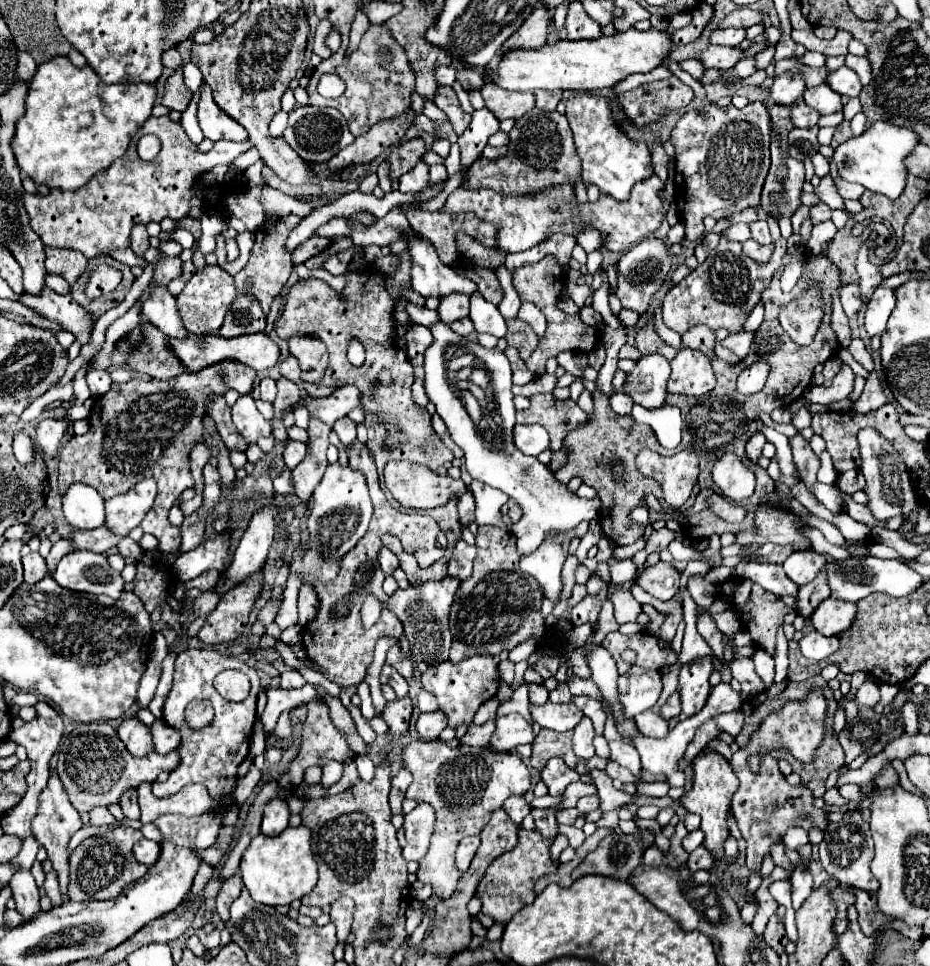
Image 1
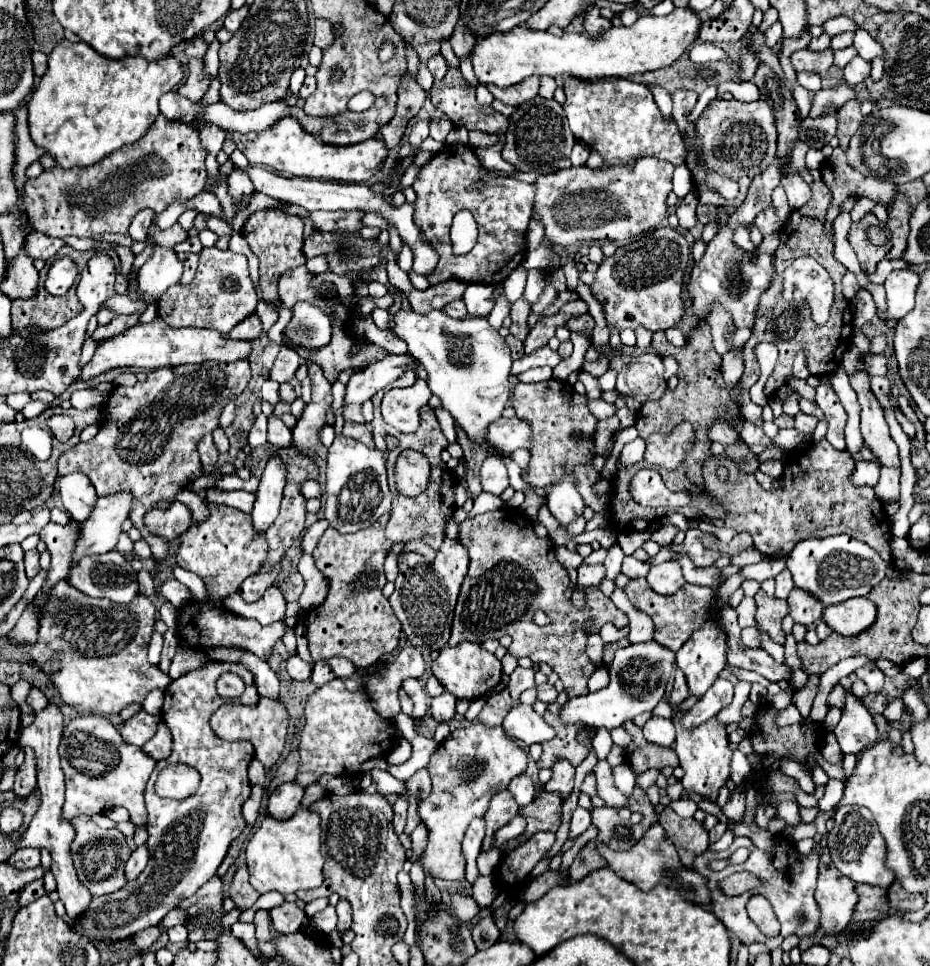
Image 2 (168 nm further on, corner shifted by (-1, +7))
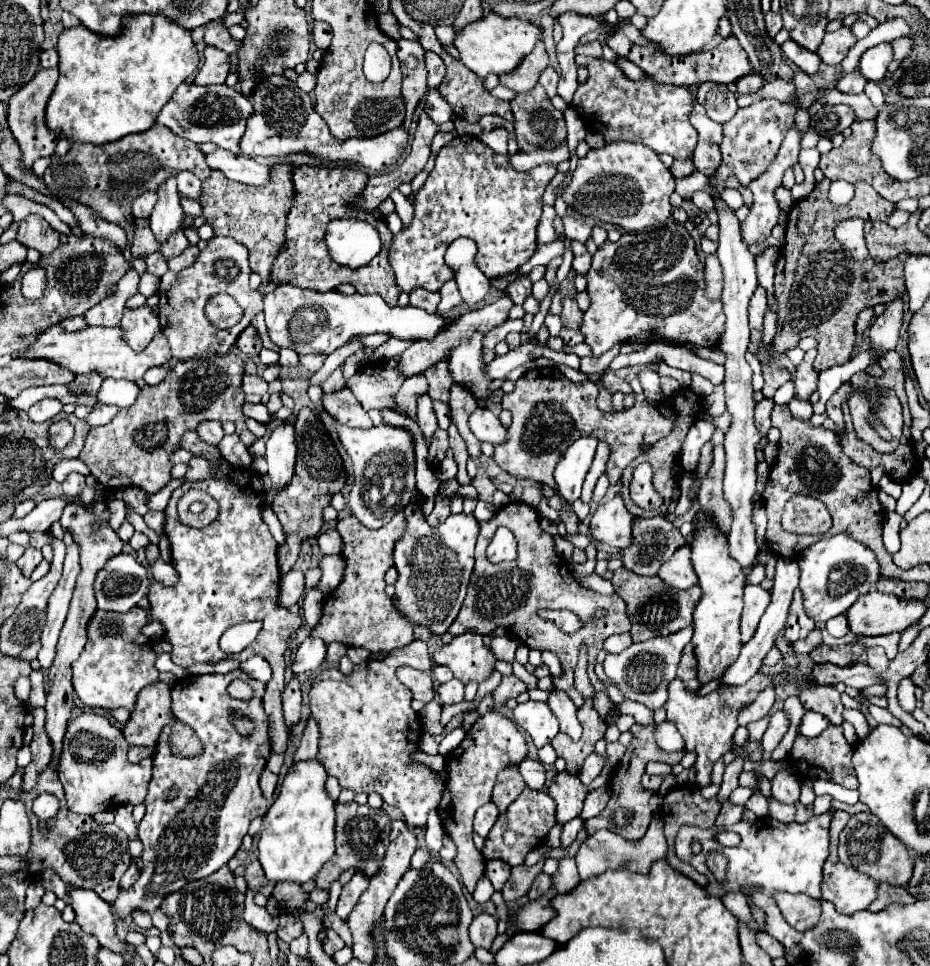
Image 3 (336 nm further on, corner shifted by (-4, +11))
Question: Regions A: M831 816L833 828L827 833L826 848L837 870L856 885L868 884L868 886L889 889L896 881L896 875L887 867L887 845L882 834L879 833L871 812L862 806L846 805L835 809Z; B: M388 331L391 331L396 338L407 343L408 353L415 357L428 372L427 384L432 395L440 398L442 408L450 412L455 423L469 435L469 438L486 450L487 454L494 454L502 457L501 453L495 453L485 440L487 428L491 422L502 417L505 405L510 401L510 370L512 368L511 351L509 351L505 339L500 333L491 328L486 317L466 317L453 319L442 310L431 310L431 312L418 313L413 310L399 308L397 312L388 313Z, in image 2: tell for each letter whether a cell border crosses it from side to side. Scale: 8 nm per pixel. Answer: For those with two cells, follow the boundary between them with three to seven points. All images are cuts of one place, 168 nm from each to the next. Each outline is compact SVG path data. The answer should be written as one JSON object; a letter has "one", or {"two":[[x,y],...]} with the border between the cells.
{"A":"one","B":"one"}

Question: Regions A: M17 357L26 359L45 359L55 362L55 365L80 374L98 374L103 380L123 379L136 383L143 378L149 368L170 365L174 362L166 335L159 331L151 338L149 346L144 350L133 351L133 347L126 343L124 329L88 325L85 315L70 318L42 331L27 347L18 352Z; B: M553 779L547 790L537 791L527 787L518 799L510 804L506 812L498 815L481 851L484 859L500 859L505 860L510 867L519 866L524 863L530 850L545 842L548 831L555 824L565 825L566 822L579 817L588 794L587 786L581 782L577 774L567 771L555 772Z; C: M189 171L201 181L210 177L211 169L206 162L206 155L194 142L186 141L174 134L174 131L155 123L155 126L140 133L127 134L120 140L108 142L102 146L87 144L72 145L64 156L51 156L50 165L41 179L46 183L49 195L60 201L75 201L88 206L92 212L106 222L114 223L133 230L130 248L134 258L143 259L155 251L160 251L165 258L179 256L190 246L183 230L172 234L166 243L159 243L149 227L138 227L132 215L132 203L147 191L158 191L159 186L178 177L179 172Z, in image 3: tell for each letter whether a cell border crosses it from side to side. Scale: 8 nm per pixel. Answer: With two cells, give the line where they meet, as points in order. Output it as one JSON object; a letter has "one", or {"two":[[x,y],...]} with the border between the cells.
{"A":{"two":[[60,325],[68,331],[76,331],[87,325]]},"B":{"two":[[546,790],[546,793],[554,802],[554,816],[557,822]]},"C":"one"}

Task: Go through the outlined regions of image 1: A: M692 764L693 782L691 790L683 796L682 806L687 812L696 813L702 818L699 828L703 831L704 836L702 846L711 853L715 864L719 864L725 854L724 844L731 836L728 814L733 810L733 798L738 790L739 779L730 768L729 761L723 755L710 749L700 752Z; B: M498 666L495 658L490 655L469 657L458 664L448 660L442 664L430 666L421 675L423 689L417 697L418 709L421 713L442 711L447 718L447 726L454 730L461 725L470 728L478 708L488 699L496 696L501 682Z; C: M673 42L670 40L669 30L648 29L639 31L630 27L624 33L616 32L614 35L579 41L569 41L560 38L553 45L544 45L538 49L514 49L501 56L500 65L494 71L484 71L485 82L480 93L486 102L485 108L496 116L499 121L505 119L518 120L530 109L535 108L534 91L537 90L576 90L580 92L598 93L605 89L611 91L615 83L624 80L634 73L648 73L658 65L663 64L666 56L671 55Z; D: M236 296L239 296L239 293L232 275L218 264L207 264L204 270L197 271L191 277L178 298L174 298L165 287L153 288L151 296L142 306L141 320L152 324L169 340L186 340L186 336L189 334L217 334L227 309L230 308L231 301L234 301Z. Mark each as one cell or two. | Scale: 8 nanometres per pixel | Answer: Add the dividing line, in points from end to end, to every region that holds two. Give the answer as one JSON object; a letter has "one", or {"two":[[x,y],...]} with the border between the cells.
{"A":"one","B":{"two":[[423,688],[434,698],[438,709]]},"C":{"two":[[485,80],[493,80],[507,90],[533,91]]},"D":{"two":[[177,298],[177,308],[183,327],[188,334]]}}

